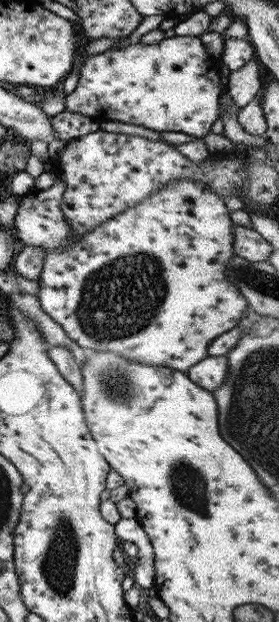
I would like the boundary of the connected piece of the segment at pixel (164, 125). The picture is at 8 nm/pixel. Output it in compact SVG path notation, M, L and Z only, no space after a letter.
M173 36L155 44L135 43L123 48L107 49L89 55L79 68L76 88L64 96L65 110L71 114L89 116L94 120L116 120L125 124L143 126L157 132L183 132L193 137L202 137L210 132L211 124L218 119L219 68L215 60L205 54L199 37Z

